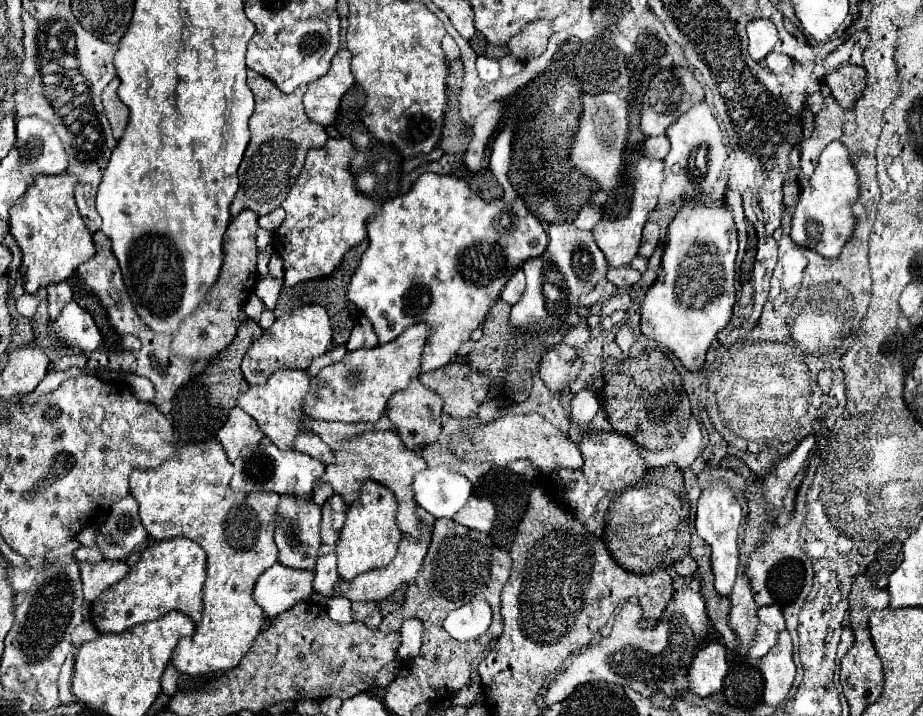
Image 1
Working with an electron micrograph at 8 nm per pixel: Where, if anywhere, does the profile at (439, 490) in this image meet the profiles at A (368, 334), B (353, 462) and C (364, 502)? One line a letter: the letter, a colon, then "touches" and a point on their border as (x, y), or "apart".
A: apart
B: touches (412, 486)
C: apart

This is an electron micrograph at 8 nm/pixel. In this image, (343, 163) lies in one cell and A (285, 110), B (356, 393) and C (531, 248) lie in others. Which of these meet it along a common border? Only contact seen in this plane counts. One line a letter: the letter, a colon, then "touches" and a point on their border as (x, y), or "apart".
A: touches (302, 168)
B: apart
C: touches (366, 230)

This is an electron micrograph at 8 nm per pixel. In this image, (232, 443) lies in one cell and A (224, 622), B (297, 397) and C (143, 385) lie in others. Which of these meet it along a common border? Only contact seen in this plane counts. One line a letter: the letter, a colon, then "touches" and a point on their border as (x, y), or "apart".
A: touches (224, 451)
B: touches (252, 419)
C: apart

